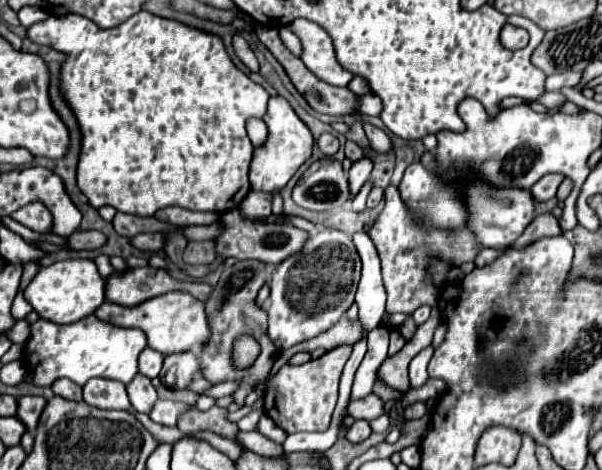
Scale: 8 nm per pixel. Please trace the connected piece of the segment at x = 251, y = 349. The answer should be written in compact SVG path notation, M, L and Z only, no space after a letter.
M242 337L234 345L234 361L238 367L248 367L254 361L256 353L258 353L258 345L250 337Z

